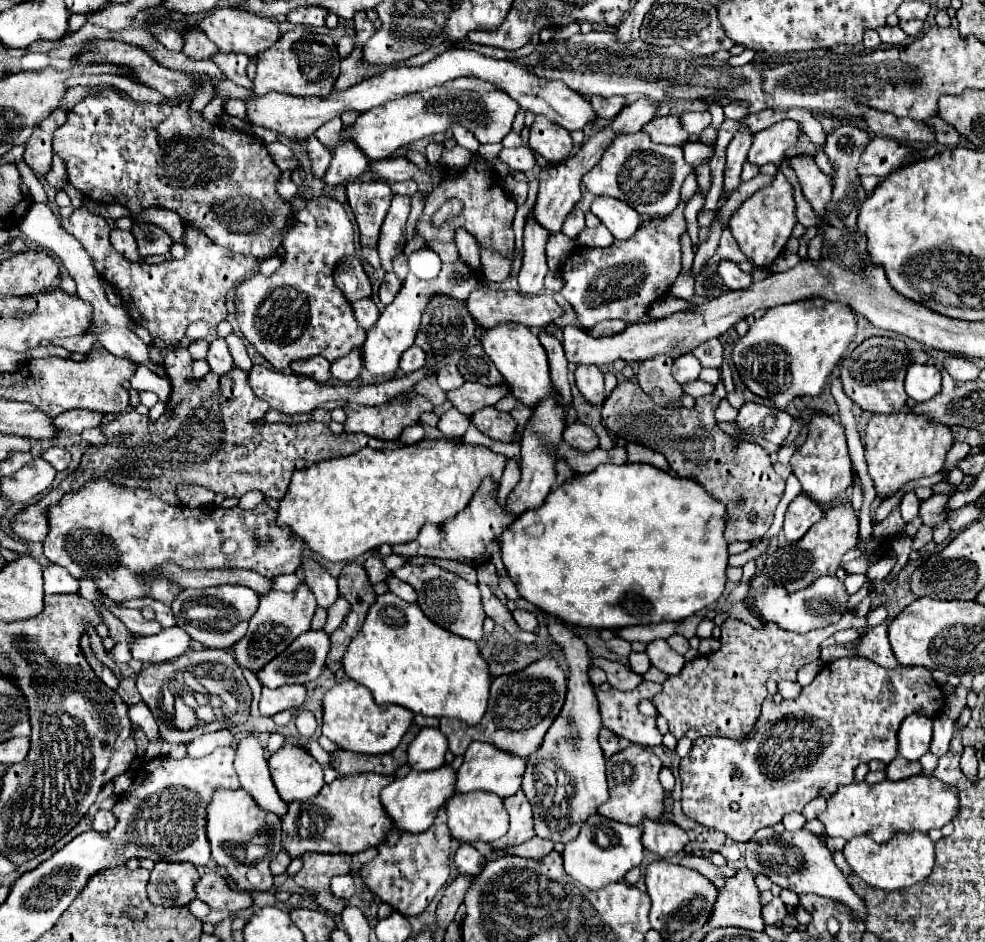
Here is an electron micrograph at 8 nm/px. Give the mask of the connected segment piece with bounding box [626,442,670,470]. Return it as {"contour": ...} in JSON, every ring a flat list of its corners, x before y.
{"contour":[[628,442,626,452,628,452,628,462,646,462,646,464,652,464,652,466,656,466,660,470,670,470,666,458,660,452,654,452,654,450,646,448,646,446]]}

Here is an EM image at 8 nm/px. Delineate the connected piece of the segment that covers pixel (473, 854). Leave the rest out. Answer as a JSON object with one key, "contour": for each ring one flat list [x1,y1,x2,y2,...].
{"contour":[[460,844,454,854,454,864,460,874,478,874,482,872,486,860,472,844]]}

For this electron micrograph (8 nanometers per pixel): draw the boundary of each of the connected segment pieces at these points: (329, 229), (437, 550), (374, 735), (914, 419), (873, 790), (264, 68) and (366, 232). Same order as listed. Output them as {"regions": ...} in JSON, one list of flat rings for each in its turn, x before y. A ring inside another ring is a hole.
{"regions":[[[326,196,308,200,302,210,290,216,282,248,282,266,272,276,256,274,234,292,236,322,244,338,276,370,312,356,334,362,350,350,360,350,366,332,356,322,350,302,334,284,334,270,354,256,352,224,342,204]],[[484,480,482,486,478,488,478,492,474,494,474,498,470,500,470,504,452,520,444,522,444,524,426,524,422,526,420,534,416,540,406,542,406,544,382,544,378,548,380,556,390,556,390,554,398,554,404,558,416,558,416,556,426,556,426,558,446,558,446,560,456,560,456,562,464,562,470,566,480,566,484,562,490,560,490,544,496,542,502,532,514,522,512,514,502,510,496,504,496,486,490,480]],[[344,680,330,688,324,694,322,710,322,734,336,742,338,748,358,754,388,754,398,746,414,718,414,714,402,706,378,706,370,690,354,680]],[[874,414,864,430,864,452,868,474,874,482,876,496,886,500,894,496,906,482,940,472,946,452,952,446,950,428,930,422,918,414]],[[918,774,898,782,852,782,848,786,840,786,828,798,828,806,822,814,818,814,818,820,824,824,824,838,850,840,856,836,870,836,876,842,888,842,896,830,930,832,932,828,942,828,956,816,956,812,956,790,938,778,926,778,924,774]],[[296,26,284,32,274,46,260,52,256,58,256,78,254,78,254,94,280,92,290,96,318,96,326,98,334,90,334,82,340,72,340,58,336,52,336,44,332,36,306,32,304,26]],[[354,180,346,186,346,198,348,204,356,216,358,228,360,228,360,242,362,252,366,258,374,260,368,262,372,266,378,264,376,254,376,242,380,234,380,226,384,222,384,216,388,214,390,200,392,200,390,186,384,180]]]}

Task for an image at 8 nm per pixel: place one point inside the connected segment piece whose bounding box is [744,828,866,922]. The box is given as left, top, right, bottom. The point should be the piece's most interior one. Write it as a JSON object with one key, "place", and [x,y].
{"place":[799,861]}

